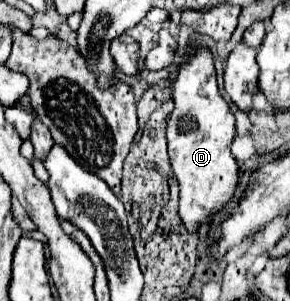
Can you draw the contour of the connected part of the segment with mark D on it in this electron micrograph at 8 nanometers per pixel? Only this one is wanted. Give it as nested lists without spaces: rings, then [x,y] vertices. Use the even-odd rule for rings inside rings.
[[[195,48],[193,56],[181,54],[181,70],[173,86],[173,102],[175,110],[169,116],[167,122],[167,140],[169,140],[169,158],[173,172],[181,186],[181,198],[179,198],[179,218],[185,224],[187,232],[199,234],[203,224],[209,224],[213,214],[217,214],[223,206],[229,204],[229,200],[235,194],[235,188],[239,184],[239,166],[235,158],[231,156],[231,142],[235,138],[235,118],[223,100],[223,96],[217,90],[215,80],[215,68],[213,68],[213,56],[205,48]]]

